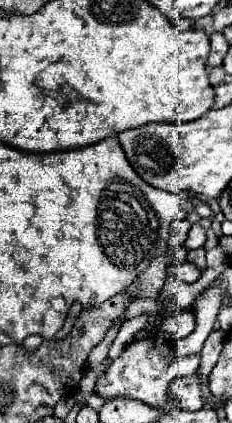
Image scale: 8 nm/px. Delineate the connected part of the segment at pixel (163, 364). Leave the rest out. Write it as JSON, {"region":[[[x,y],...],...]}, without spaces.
{"region":[[[143,337],[129,343],[127,349],[111,363],[111,367],[105,373],[105,379],[101,379],[97,385],[97,393],[101,393],[107,399],[131,397],[153,407],[163,407],[167,403],[167,391],[173,380],[193,375],[197,367],[199,357],[176,357],[174,347],[165,341],[165,337]]]}

